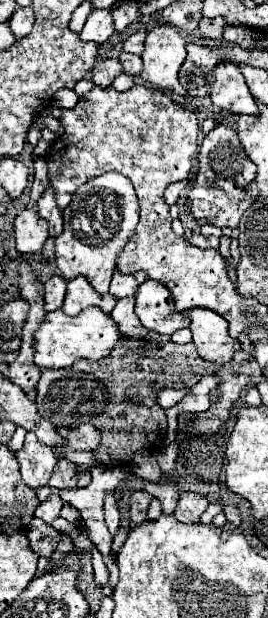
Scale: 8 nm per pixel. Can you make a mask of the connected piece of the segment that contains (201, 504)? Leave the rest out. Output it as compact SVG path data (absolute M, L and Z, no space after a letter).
M183 493L179 503L177 503L177 509L175 509L175 517L181 521L181 523L197 523L201 513L207 509L209 501L199 495L199 493Z

